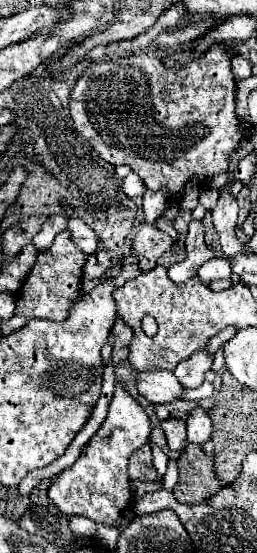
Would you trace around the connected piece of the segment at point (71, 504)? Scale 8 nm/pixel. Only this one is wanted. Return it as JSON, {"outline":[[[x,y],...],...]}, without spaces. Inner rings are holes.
{"outline":[[[118,383],[108,417],[96,435],[88,441],[78,461],[64,469],[48,487],[48,497],[64,515],[82,515],[96,523],[116,523],[120,513],[130,505],[128,457],[150,441],[150,417],[140,403]]]}

